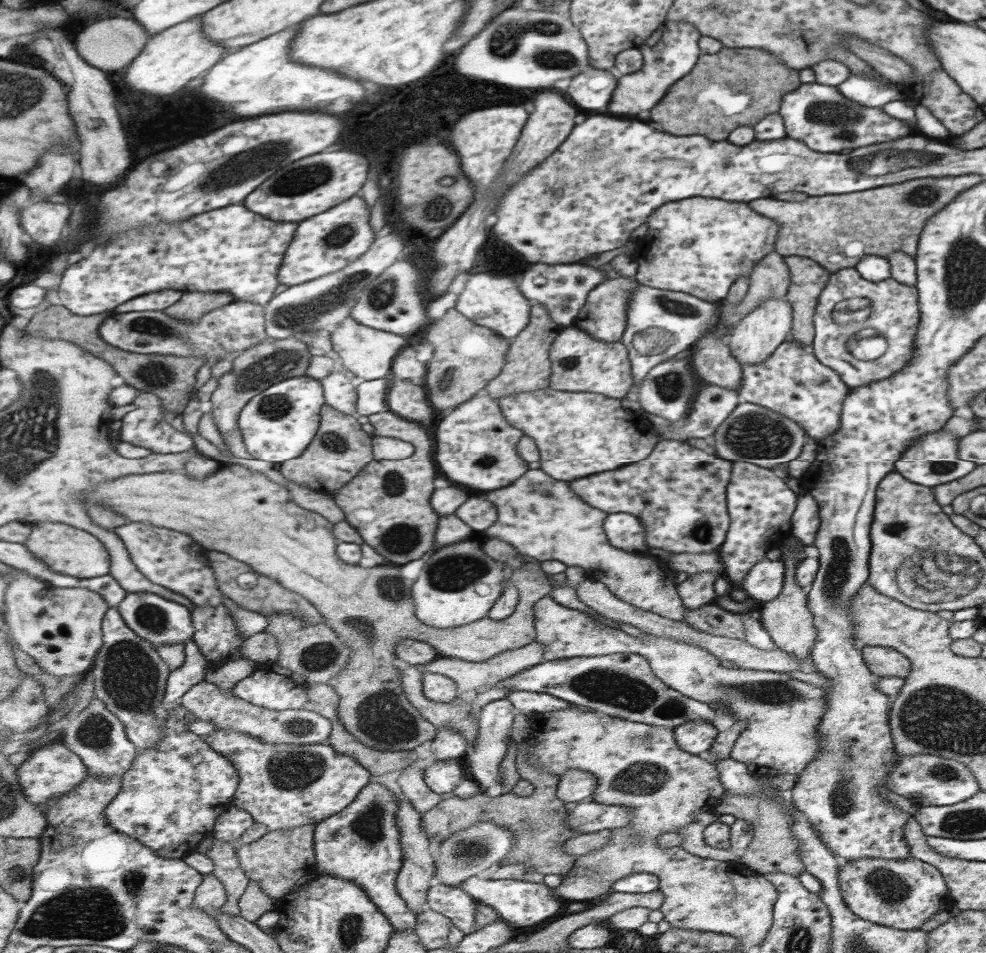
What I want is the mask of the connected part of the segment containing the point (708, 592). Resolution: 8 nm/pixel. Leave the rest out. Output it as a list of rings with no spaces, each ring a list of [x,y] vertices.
[[[699,572],[689,575],[685,581],[677,586],[677,592],[682,597],[682,604],[687,610],[697,609],[712,603],[715,599],[713,583],[720,574],[715,572]]]

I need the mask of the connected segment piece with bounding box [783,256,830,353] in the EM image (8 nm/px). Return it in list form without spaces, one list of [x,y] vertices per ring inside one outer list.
[[[785,256],[784,263],[788,268],[789,286],[785,293],[784,300],[792,305],[793,326],[790,327],[791,342],[797,342],[801,348],[808,353],[813,352],[814,338],[814,311],[817,310],[818,296],[826,286],[830,273],[816,261],[802,256]]]

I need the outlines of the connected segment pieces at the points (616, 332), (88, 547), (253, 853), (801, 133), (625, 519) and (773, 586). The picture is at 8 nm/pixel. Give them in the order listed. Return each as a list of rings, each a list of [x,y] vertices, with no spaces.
[[[618,275],[613,279],[605,279],[588,292],[583,306],[576,313],[573,326],[582,329],[597,340],[615,343],[622,338],[626,330],[626,306],[630,302],[628,294],[638,286],[638,282]]]
[[[32,524],[33,530],[29,540],[25,543],[29,552],[37,556],[43,564],[47,564],[53,572],[59,572],[67,576],[75,576],[81,579],[98,578],[110,575],[112,568],[112,559],[107,552],[105,544],[99,537],[91,532],[83,532],[83,529],[75,528],[69,524]]]
[[[316,824],[301,826],[291,830],[268,832],[258,841],[238,847],[238,857],[251,880],[261,883],[263,890],[275,900],[285,897],[305,876],[316,870]]]
[[[802,84],[793,92],[782,96],[778,115],[782,118],[785,135],[792,140],[802,141],[815,152],[839,153],[847,150],[890,142],[913,134],[913,128],[906,121],[887,115],[879,108],[865,108],[847,100],[836,87],[816,84]]]
[[[615,512],[606,517],[606,539],[610,545],[635,556],[649,550],[645,542],[645,525],[639,521],[639,517],[627,512]]]
[[[763,556],[761,561],[757,561],[753,567],[749,568],[749,572],[747,572],[747,575],[745,575],[745,578],[741,581],[739,588],[743,590],[749,598],[763,603],[773,600],[782,592],[783,584],[785,583],[785,572],[785,566],[781,560],[769,560]]]

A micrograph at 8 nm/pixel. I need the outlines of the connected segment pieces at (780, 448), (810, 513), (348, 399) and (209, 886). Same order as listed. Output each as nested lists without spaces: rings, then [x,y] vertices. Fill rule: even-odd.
[[[740,402],[729,418],[709,437],[708,442],[713,449],[712,454],[716,457],[722,457],[732,463],[741,461],[771,469],[776,464],[795,460],[808,439],[805,428],[792,420],[758,404]]]
[[[798,493],[796,505],[790,518],[790,535],[797,537],[803,545],[813,545],[820,518],[818,504],[810,494]]]
[[[331,371],[321,382],[328,405],[339,409],[343,414],[358,416],[358,387],[351,382],[351,375],[347,371]]]
[[[213,872],[205,875],[198,888],[195,905],[219,922],[220,912],[226,906],[229,893],[224,882]]]

